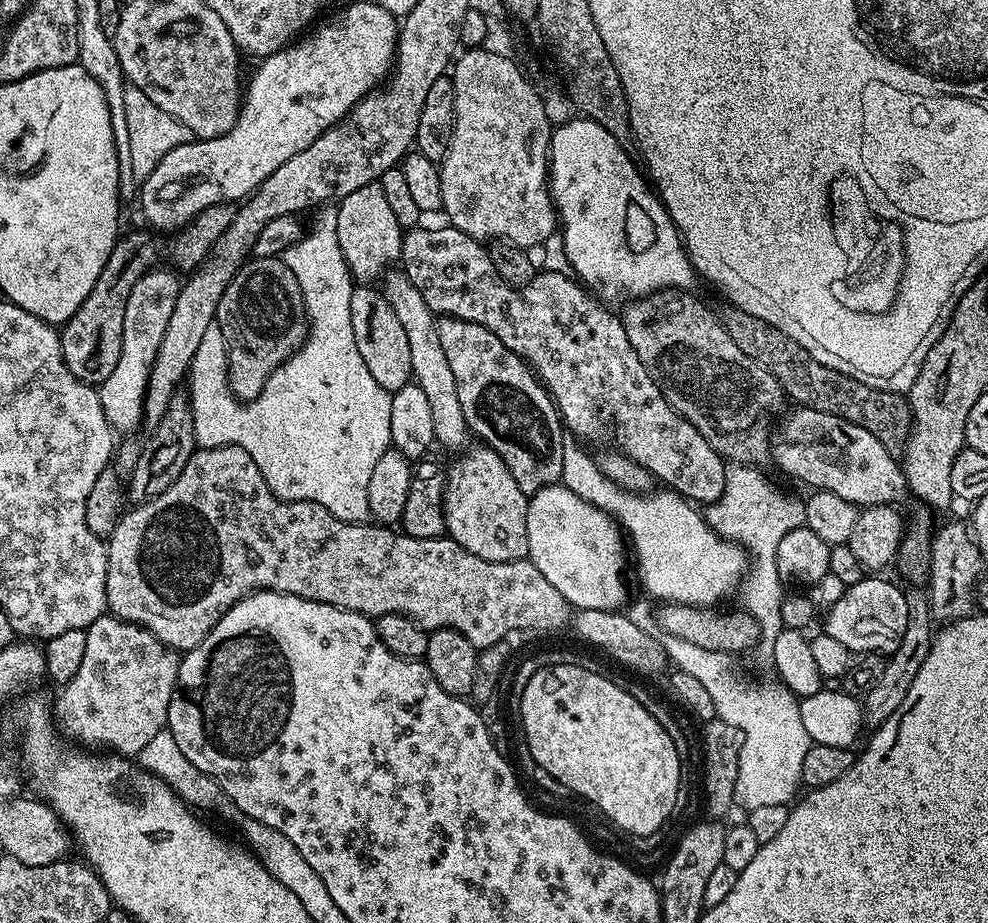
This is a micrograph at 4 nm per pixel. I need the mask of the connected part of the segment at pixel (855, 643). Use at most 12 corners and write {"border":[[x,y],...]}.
{"border":[[847,585],[823,631],[854,654],[890,654],[906,634],[905,589]]}

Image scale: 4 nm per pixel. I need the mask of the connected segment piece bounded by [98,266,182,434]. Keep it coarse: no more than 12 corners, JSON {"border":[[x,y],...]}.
{"border":[[157,266],[130,290],[122,354],[98,391],[128,434],[182,283]]}

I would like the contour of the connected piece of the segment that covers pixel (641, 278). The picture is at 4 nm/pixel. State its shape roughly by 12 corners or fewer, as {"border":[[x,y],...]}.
{"border":[[587,118],[553,131],[552,204],[604,302],[698,280],[637,161]]}

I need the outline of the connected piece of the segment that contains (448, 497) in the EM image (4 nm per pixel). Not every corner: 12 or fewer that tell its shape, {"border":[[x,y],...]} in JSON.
{"border":[[468,446],[446,468],[444,527],[486,562],[528,555],[529,493]]}

